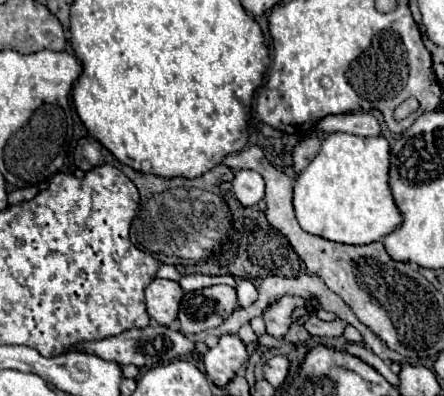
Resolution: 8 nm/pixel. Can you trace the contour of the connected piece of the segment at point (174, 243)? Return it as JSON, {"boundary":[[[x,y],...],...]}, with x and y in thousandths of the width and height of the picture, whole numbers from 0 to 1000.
{"boundary":[[[270,417],[270,427],[315,482],[315,528],[293,573],[297,614],[311,629],[338,639],[360,664],[459,664],[477,644],[477,629],[509,598],[509,583],[518,583],[514,518],[500,503],[491,472],[500,457],[527,452],[523,427],[514,427],[509,417],[491,417],[446,452],[360,452],[351,442],[311,437],[288,417]]]}

